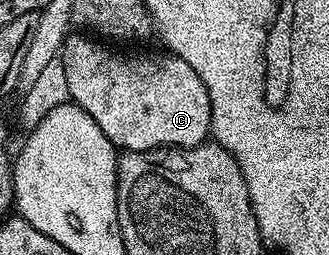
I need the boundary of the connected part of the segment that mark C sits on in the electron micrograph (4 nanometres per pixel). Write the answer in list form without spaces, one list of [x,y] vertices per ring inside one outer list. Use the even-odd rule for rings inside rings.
[[[72,33],[65,39],[58,58],[64,63],[71,102],[86,109],[86,113],[90,113],[90,117],[98,121],[98,129],[106,133],[111,143],[124,151],[155,151],[157,147],[197,147],[209,138],[212,130],[210,93],[206,93],[202,77],[198,77],[198,73],[194,73],[194,69],[190,69],[186,61],[171,53],[123,55],[108,47],[111,46],[105,45],[99,38]]]

